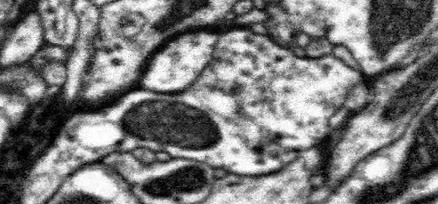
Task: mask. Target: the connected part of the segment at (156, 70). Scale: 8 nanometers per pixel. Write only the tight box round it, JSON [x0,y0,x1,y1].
[140,29,220,95]

